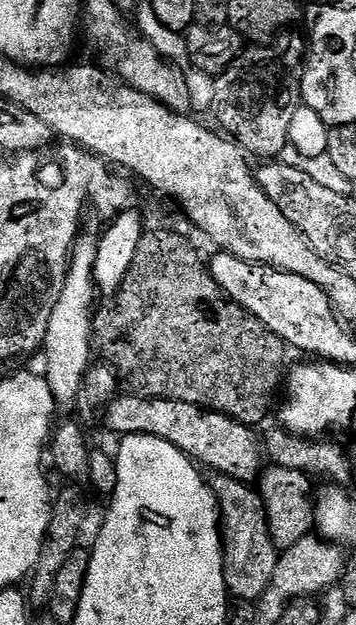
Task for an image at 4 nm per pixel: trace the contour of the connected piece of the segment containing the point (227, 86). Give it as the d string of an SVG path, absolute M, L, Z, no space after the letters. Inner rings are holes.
M292 32L279 38L270 47L243 49L238 59L217 75L213 113L218 113L218 122L227 130L225 133L247 155L255 154L256 157L262 158L258 160L277 159L283 150L289 147L292 112L297 109L301 99L302 71L306 63L306 40L300 35L301 33Z

